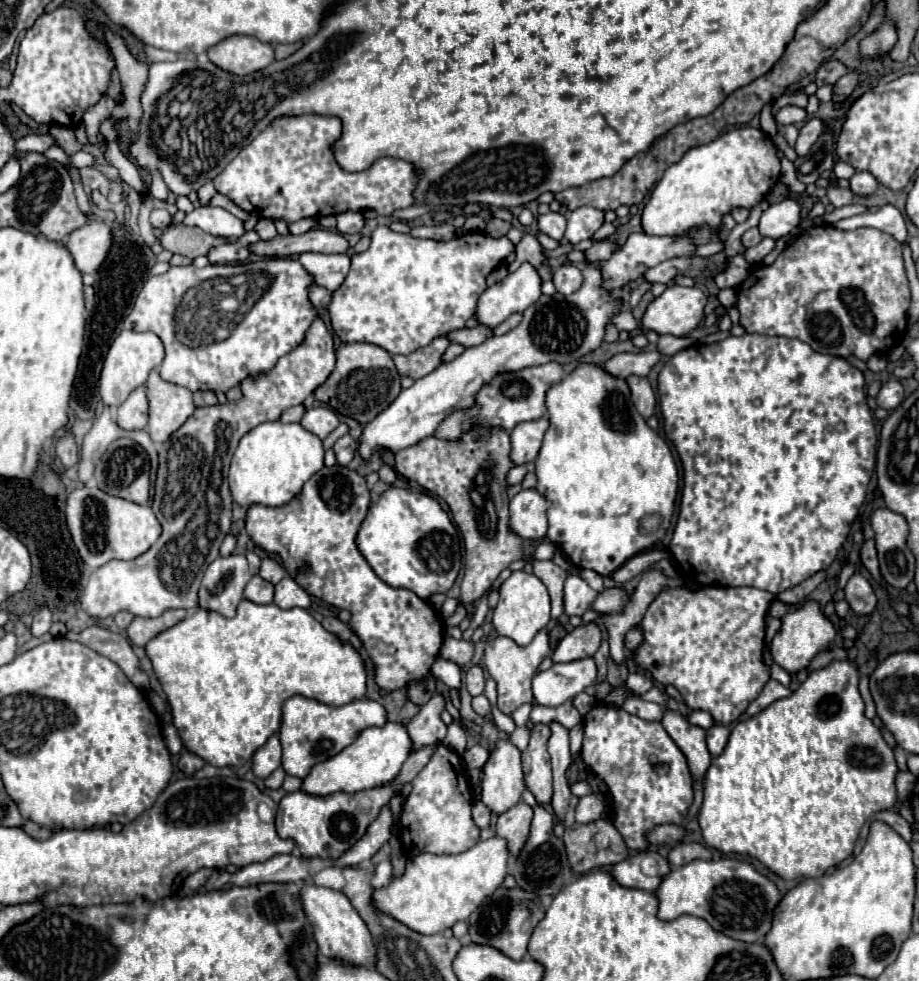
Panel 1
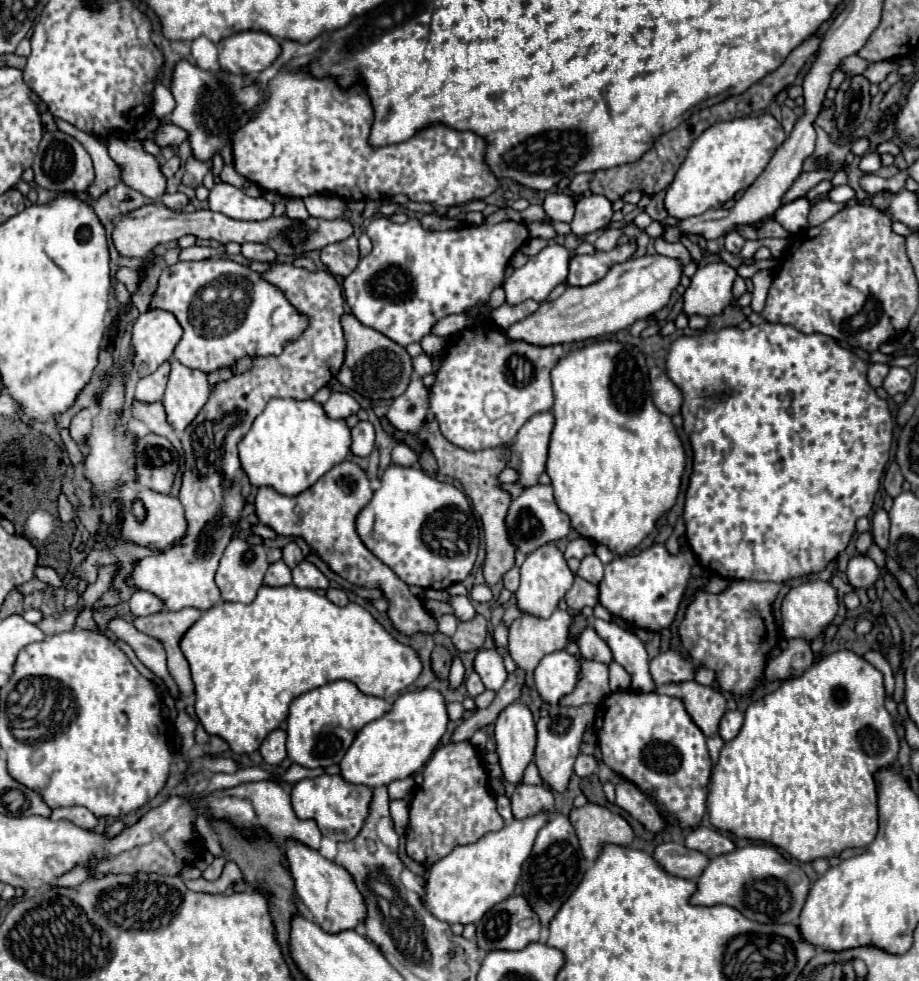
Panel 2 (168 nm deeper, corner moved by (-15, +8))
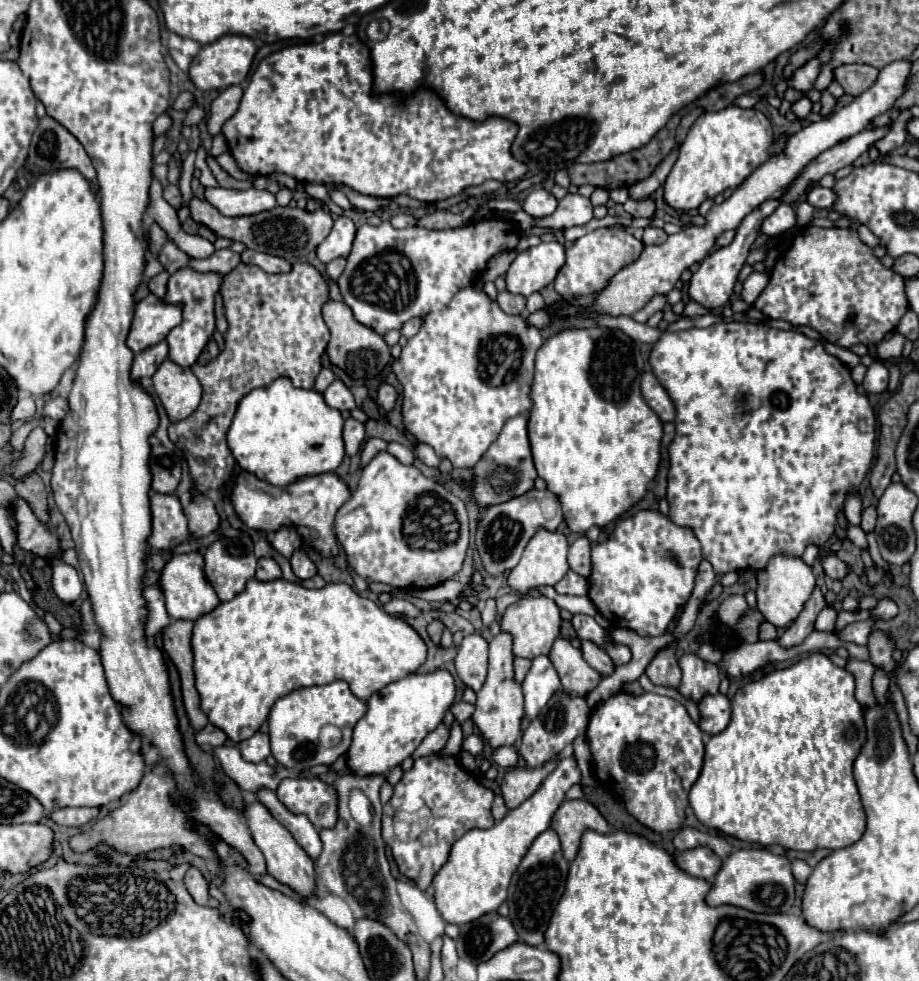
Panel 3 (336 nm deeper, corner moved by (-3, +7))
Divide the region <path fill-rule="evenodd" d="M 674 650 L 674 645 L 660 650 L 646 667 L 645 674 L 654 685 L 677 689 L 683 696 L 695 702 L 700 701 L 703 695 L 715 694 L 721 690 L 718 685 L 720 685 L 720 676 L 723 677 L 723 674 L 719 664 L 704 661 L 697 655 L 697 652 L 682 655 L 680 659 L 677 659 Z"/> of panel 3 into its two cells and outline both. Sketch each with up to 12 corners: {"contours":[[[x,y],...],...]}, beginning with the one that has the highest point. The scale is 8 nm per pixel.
{"contours":[[[674,645],[646,667],[654,685],[679,690],[682,671]],[[696,653],[678,660],[679,692],[695,702],[721,690],[719,664]]]}

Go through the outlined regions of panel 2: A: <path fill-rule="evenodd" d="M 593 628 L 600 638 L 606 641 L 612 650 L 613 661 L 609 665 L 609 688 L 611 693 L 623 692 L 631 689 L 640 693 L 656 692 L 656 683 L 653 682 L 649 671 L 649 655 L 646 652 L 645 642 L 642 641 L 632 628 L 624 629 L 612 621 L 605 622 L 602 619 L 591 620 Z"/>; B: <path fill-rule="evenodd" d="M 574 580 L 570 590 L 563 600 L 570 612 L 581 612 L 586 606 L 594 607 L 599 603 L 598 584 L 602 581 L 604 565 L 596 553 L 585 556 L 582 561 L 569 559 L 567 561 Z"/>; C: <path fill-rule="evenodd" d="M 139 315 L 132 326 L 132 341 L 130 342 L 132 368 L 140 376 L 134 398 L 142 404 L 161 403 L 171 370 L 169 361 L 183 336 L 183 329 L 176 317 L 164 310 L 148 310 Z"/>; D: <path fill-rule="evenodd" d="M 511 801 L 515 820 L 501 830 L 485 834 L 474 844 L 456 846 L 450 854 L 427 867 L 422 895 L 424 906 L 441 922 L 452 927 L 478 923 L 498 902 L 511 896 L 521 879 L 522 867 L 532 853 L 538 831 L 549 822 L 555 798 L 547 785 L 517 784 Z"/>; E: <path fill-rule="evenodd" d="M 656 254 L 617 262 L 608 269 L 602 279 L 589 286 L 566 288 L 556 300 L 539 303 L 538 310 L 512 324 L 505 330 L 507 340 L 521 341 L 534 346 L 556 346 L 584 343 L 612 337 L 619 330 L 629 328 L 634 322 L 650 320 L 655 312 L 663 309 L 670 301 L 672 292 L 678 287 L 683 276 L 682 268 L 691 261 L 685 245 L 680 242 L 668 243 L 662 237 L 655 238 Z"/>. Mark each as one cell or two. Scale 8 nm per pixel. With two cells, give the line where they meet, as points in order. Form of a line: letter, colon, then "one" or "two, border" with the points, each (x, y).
A: two, border (613, 661), (617, 661), (625, 669), (630, 678), (630, 688)
B: two, border (579, 561), (577, 573), (583, 579), (596, 585)
C: two, border (168, 361), (164, 361), (151, 373), (140, 378)
D: two, border (549, 814), (546, 811), (540, 811), (529, 817), (515, 820)
E: two, border (657, 253), (674, 258), (682, 267)

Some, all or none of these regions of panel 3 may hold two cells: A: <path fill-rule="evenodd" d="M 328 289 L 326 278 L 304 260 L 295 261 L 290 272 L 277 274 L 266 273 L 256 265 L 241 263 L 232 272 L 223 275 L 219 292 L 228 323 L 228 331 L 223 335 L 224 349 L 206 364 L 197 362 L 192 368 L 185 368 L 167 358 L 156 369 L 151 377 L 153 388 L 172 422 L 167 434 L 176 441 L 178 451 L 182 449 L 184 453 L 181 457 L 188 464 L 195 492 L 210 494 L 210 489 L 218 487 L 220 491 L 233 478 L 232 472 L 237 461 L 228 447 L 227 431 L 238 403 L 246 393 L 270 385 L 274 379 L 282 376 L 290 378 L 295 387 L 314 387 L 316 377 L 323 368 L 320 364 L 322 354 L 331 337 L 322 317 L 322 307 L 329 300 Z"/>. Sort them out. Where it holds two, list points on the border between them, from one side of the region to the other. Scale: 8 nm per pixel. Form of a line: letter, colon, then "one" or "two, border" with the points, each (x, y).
A: two, border (191, 368), (201, 386), (201, 398), (189, 415), (172, 422)

